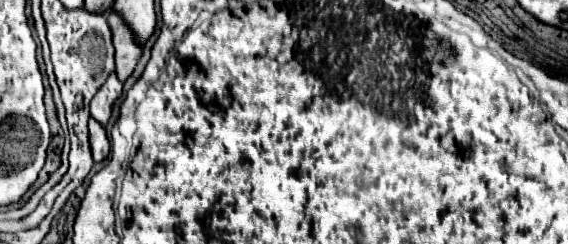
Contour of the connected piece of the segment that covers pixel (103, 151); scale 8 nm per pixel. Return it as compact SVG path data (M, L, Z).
M90 119L88 129L90 129L90 147L92 147L92 157L94 157L96 163L100 163L100 161L104 161L104 159L108 157L108 153L110 153L110 145L108 145L106 131L104 131L104 127L102 127L98 121L94 121L94 119Z

